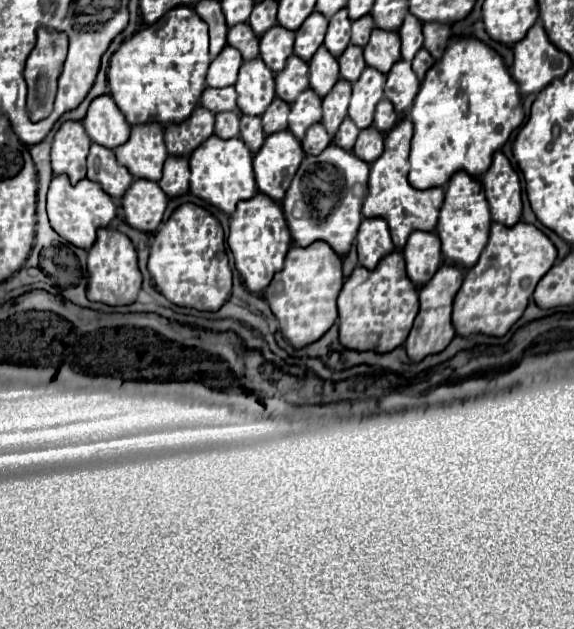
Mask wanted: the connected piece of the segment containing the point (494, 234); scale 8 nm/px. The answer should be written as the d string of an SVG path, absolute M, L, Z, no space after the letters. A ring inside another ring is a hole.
M518 221L514 227L492 223L490 241L478 263L466 273L464 283L454 299L452 323L458 335L484 333L502 337L522 317L536 283L556 261L556 247L534 225Z

